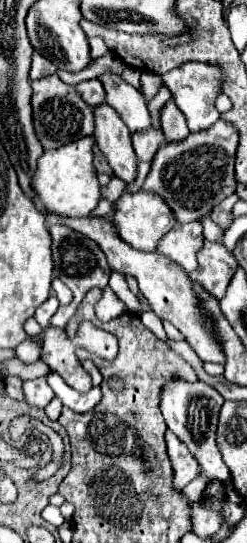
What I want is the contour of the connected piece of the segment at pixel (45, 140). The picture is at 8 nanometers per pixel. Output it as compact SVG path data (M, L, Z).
M57 75L37 79L31 83L31 87L33 87L33 97L31 97L33 123L37 137L45 149L55 149L93 133L93 111L81 99L75 87L65 85Z

